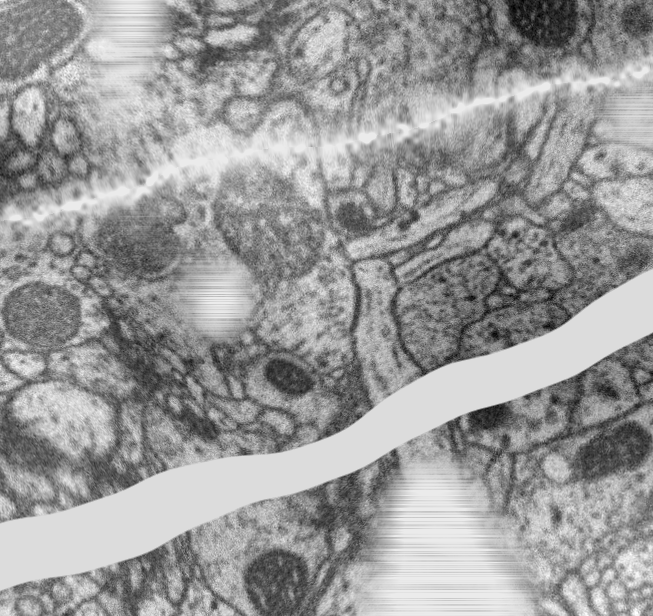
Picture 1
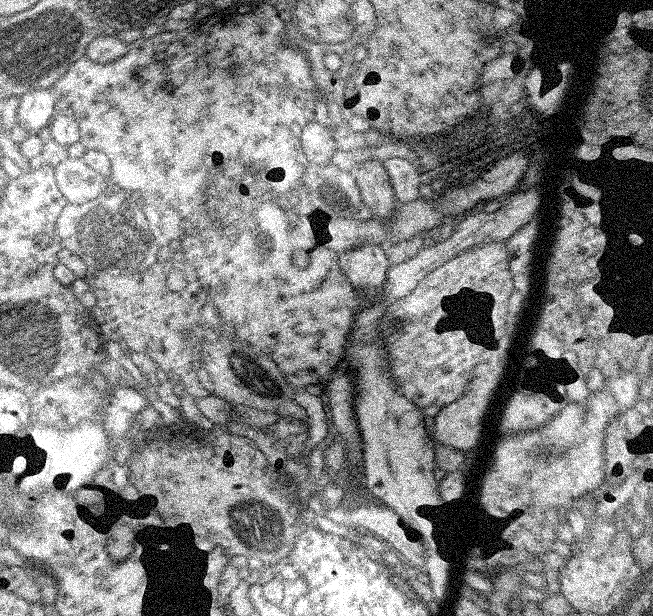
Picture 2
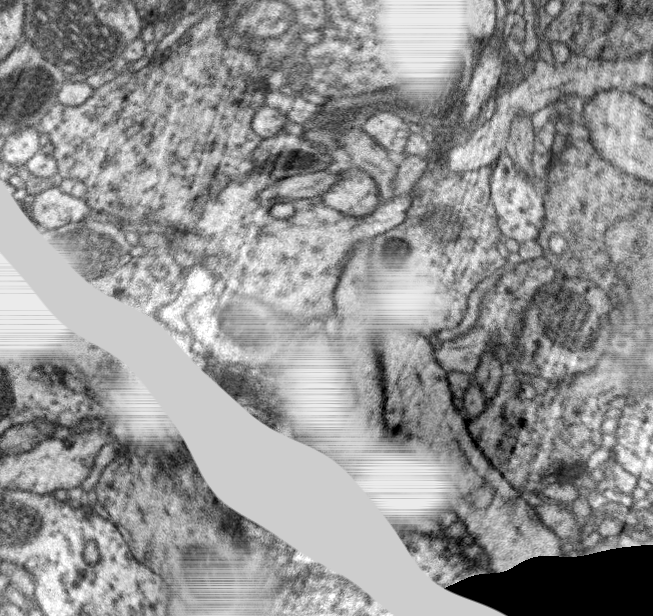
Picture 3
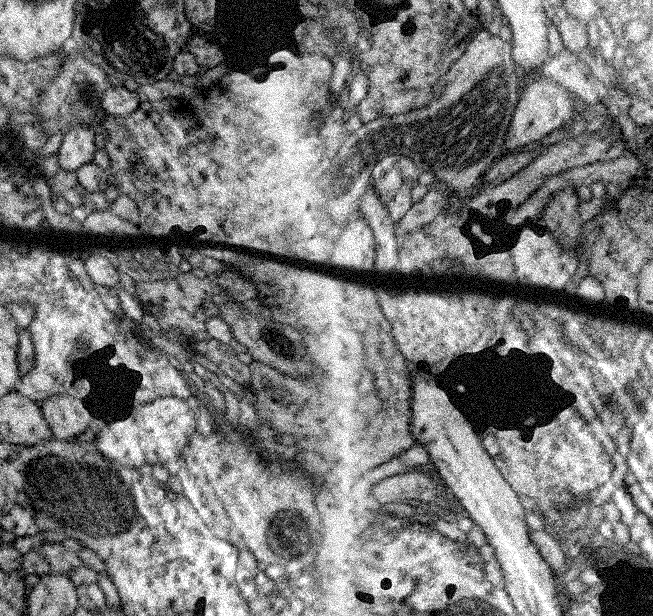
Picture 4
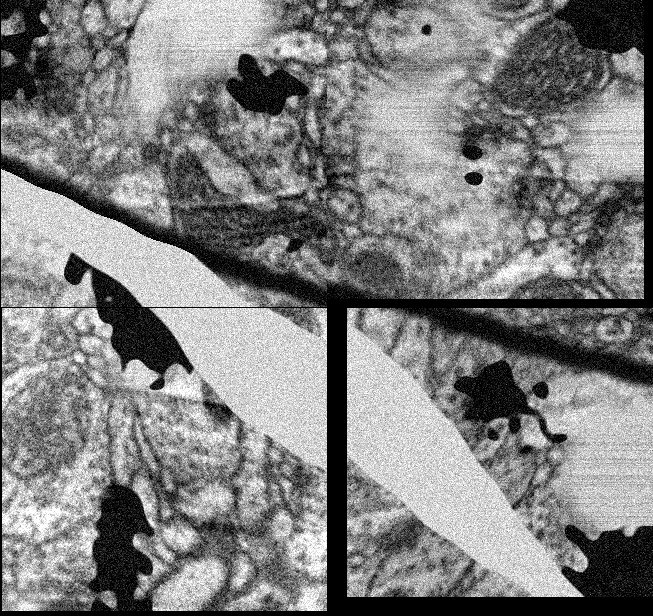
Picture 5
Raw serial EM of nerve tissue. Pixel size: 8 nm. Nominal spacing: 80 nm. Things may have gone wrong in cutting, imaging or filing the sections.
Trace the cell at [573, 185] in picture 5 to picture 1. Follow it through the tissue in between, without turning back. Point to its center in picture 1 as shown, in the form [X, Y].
[28, 116]

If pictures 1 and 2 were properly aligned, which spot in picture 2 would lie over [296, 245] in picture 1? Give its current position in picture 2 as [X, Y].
[279, 229]

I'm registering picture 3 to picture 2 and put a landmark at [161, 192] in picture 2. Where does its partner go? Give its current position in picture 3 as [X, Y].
[132, 206]

